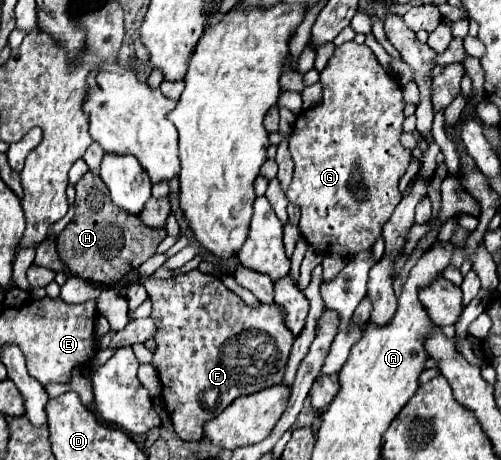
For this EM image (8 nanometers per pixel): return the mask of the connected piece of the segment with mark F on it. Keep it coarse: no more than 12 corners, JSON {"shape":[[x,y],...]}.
{"shape":[[212,274],[144,282],[182,440],[280,384],[294,336]]}

